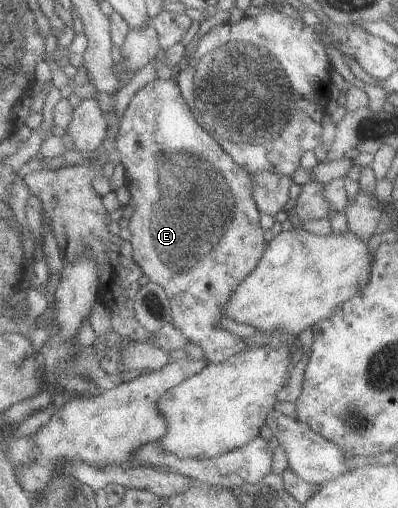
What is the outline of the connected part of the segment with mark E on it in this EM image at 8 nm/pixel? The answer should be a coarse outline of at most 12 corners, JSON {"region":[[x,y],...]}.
{"region":[[176,77],[117,148],[136,262],[226,363],[225,306],[270,243],[254,176]]}

